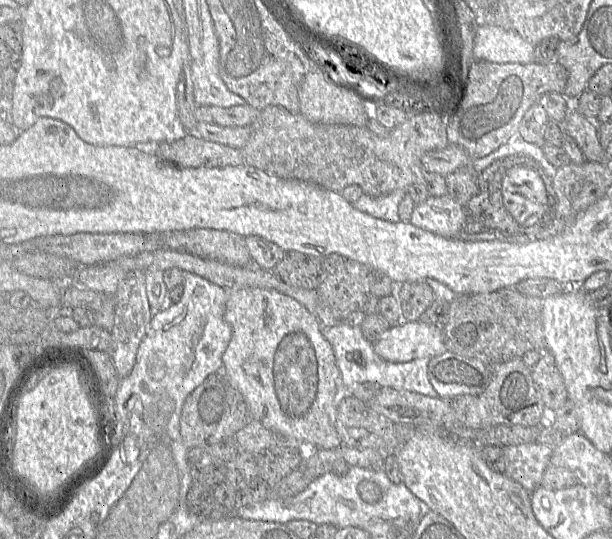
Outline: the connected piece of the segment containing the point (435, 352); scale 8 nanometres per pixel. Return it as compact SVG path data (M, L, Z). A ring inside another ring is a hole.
M419 321L392 325L387 333L373 343L373 347L380 358L393 363L433 358L447 352L442 329Z

